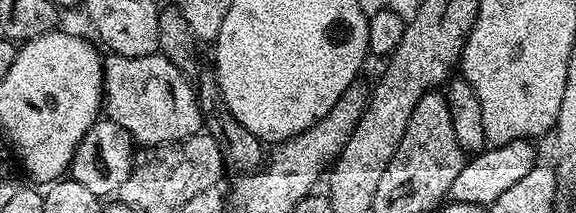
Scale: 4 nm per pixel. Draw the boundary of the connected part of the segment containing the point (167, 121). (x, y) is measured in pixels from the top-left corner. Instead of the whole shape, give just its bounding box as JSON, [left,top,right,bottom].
[103,51,201,146]

